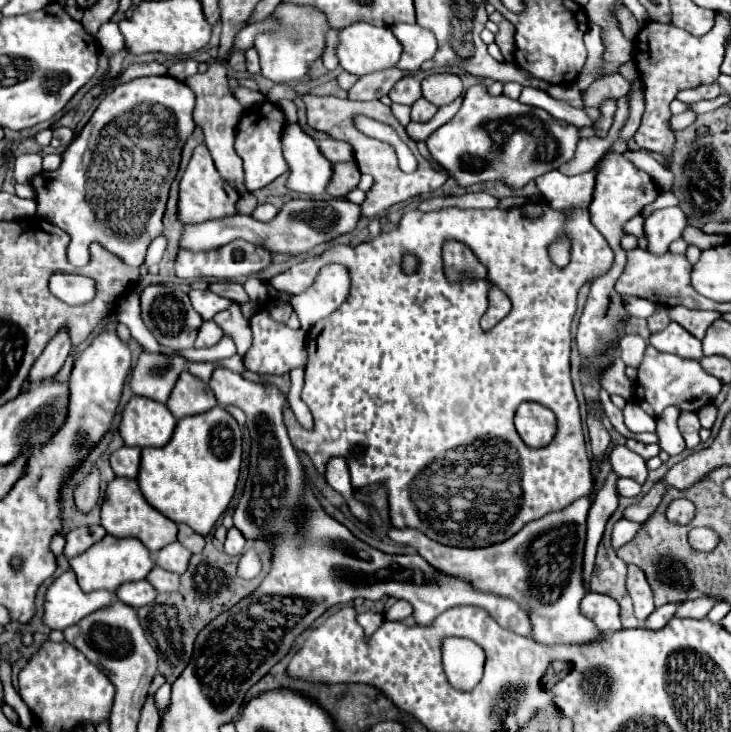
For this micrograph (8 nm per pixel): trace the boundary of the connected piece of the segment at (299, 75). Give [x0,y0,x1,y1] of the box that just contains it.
[254,2,330,84]

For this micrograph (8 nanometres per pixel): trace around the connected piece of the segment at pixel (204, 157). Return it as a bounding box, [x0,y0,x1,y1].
[178,144,239,224]

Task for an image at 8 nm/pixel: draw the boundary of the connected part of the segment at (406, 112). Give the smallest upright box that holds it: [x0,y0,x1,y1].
[391,103,411,127]

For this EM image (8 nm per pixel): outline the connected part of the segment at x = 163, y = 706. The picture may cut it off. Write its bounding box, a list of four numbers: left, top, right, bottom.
[154,682,172,714]

